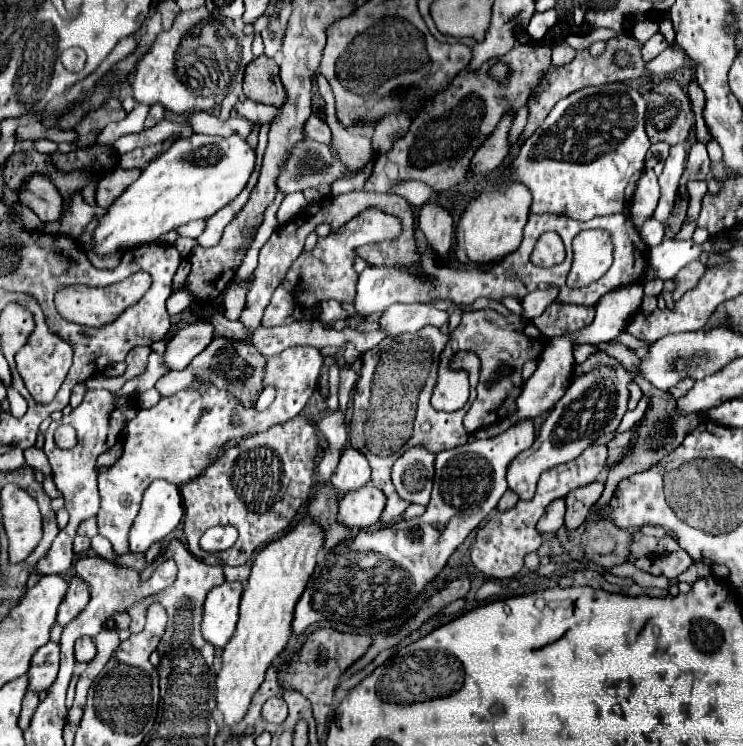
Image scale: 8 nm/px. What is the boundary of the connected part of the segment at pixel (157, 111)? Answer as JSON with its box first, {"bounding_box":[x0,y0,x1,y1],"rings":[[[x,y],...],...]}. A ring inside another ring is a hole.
{"bounding_box":[146,104,164,128],"rings":[[[154,104],[154,108],[150,108],[150,112],[148,112],[148,118],[146,118],[146,128],[152,128],[152,126],[156,126],[160,120],[164,118],[164,108],[160,106],[160,104]]]}

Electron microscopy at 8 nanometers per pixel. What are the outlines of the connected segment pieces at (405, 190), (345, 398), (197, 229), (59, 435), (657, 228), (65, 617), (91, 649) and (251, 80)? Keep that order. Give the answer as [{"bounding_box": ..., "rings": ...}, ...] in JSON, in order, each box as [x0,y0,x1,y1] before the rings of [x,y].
[{"bounding_box":[392,180,436,208],"rings":[[[418,180],[400,182],[396,188],[392,188],[392,194],[402,196],[404,200],[408,200],[408,204],[412,204],[416,208],[422,208],[424,204],[428,204],[430,200],[436,198],[436,192],[430,186],[426,186],[424,182],[418,182]]]},{"bounding_box":[338,368,358,415],"rings":[[[340,368],[340,384],[338,384],[338,402],[339,408],[346,415],[346,410],[348,408],[348,402],[350,400],[350,392],[354,388],[358,380],[358,374],[350,368]]]},{"bounding_box":[178,220,206,240],"rings":[[[198,220],[198,222],[184,224],[184,226],[178,228],[178,232],[180,232],[180,236],[190,237],[196,240],[204,232],[204,228],[206,228],[206,222],[204,220]]]},{"bounding_box":[56,426,76,448],"rings":[[[60,426],[56,430],[56,444],[60,448],[72,448],[76,444],[76,432],[70,426]]]},{"bounding_box":[640,218,664,246],"rings":[[[648,218],[640,226],[640,236],[648,246],[658,246],[664,240],[664,224],[654,220],[654,218]]]},{"bounding_box":[56,576,90,626],"rings":[[[74,576],[70,580],[68,592],[66,592],[66,596],[64,596],[64,600],[62,600],[60,608],[58,608],[58,618],[56,618],[58,624],[66,626],[70,620],[74,620],[78,616],[78,612],[82,612],[82,608],[86,608],[88,600],[90,600],[88,584],[82,578]]]},{"bounding_box":[74,638,96,662],"rings":[[[80,638],[76,642],[76,648],[74,648],[74,656],[76,656],[76,662],[90,662],[96,654],[96,646],[92,642],[92,638]]]},{"bounding_box":[244,56,286,106],"rings":[[[268,56],[254,58],[244,74],[246,98],[262,104],[278,106],[286,102],[286,88],[278,76],[278,64]]]}]

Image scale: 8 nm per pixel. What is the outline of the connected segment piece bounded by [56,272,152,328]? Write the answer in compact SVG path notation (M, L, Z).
M136 272L134 276L130 276L130 278L126 278L126 280L118 282L118 284L106 286L106 288L68 286L68 288L62 288L56 294L56 308L70 322L86 324L86 326L92 326L92 328L106 326L106 324L114 322L120 316L120 312L124 312L126 308L134 306L140 300L140 296L148 291L151 283L152 279L148 272Z

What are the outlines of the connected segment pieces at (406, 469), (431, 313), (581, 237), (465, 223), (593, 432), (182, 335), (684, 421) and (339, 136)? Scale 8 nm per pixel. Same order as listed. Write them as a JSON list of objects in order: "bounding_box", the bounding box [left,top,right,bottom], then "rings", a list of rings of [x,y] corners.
[{"bounding_box":[392,446,434,506],"rings":[[[424,446],[406,450],[392,466],[392,484],[398,496],[410,504],[426,506],[434,478],[434,454]]]},{"bounding_box":[378,304,448,338],"rings":[[[394,304],[378,320],[380,330],[384,330],[388,338],[396,338],[404,332],[414,334],[428,324],[442,328],[446,322],[448,314],[430,304]]]},{"bounding_box":[568,230,612,288],"rings":[[[582,230],[573,243],[572,270],[568,274],[570,288],[582,288],[608,272],[612,266],[612,238],[606,230]]]},{"bounding_box":[454,184,530,266],"rings":[[[500,184],[484,190],[476,200],[472,200],[466,206],[454,230],[456,236],[454,258],[464,266],[500,262],[520,246],[528,214],[530,214],[530,192],[522,188],[522,184]]]},{"bounding_box":[506,364,632,500],"rings":[[[622,364],[618,368],[596,368],[582,378],[574,378],[572,386],[568,386],[566,394],[542,422],[534,444],[528,450],[520,452],[508,466],[506,480],[510,490],[514,490],[522,500],[532,500],[536,482],[544,470],[578,458],[596,438],[602,436],[602,432],[616,432],[622,416],[628,410],[626,386],[632,380],[632,374]]]},{"bounding_box":[164,322,214,370],"rings":[[[194,322],[186,328],[180,328],[172,340],[168,342],[168,348],[164,352],[164,360],[168,370],[180,370],[186,368],[194,356],[198,356],[214,338],[214,326],[212,322]]]},{"bounding_box":[594,374,700,508],"rings":[[[636,374],[634,378],[636,378],[636,384],[642,388],[642,392],[652,398],[652,402],[650,402],[650,414],[644,418],[644,422],[642,422],[640,428],[636,430],[636,432],[638,432],[638,438],[636,438],[638,442],[636,442],[636,446],[632,448],[630,456],[622,458],[618,464],[614,464],[614,466],[610,468],[608,478],[606,478],[606,484],[604,484],[606,488],[604,488],[602,496],[600,496],[600,500],[594,504],[596,508],[604,508],[604,506],[610,504],[610,500],[612,500],[612,496],[614,496],[614,492],[616,492],[620,480],[630,478],[632,474],[644,472],[644,470],[652,468],[654,464],[658,464],[664,456],[668,456],[672,450],[676,450],[676,448],[682,444],[682,440],[700,424],[700,416],[698,416],[698,414],[678,416],[678,412],[676,412],[676,400],[674,400],[668,392],[662,392],[662,390],[654,388],[648,380],[642,380],[642,376],[638,376],[638,374]]]},{"bounding_box":[278,73,374,192],"rings":[[[317,73],[315,77],[317,89],[323,98],[324,108],[327,115],[326,122],[332,131],[332,144],[322,144],[316,140],[300,140],[294,150],[290,150],[290,156],[282,168],[282,172],[278,174],[278,190],[280,192],[302,192],[306,188],[320,188],[320,186],[330,186],[334,184],[334,180],[338,180],[338,176],[350,174],[350,172],[358,172],[360,168],[364,168],[372,156],[374,156],[374,148],[370,142],[370,128],[342,128],[342,124],[337,119],[334,96],[331,87],[326,78]]]}]

